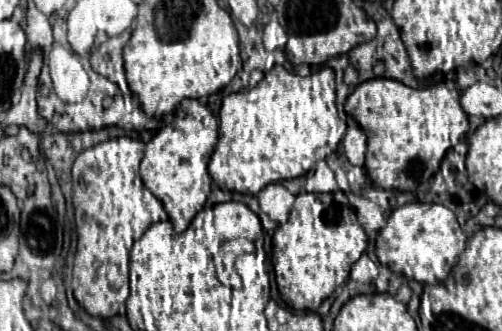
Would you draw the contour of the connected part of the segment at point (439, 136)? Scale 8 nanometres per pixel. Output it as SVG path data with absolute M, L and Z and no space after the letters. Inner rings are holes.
M370 79L354 89L344 109L354 115L368 137L366 173L382 189L416 191L420 183L440 171L444 153L468 131L468 115L460 107L460 93L450 80L414 89L394 79Z

